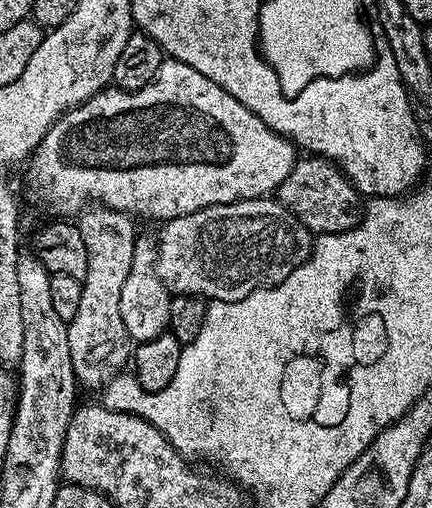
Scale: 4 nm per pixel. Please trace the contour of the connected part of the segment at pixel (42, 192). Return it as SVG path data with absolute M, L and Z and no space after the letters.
M165 59L162 67L158 67L154 80L146 87L141 89L105 87L95 93L93 97L86 99L81 105L76 105L68 112L62 113L41 139L38 146L39 153L40 174L36 177L36 197L42 204L49 205L56 212L53 214L72 215L68 213L73 213L76 215L89 203L99 202L112 209L118 209L121 213L135 215L137 218L153 217L156 223L163 223L211 205L267 198L269 195L275 194L282 179L286 179L286 175L290 175L290 171L298 160L298 150L289 138L281 137L273 129L266 127L266 123L262 123L262 119L258 115L254 115L254 111L250 111L245 105L238 103L238 99L234 99L234 95L230 95L222 87L218 87L218 83L206 79L206 75L194 71L194 67L171 59Z

